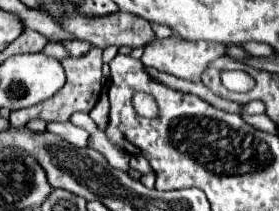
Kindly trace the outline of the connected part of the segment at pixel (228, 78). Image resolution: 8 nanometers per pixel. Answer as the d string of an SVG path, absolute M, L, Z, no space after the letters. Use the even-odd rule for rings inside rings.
M223 71L221 79L223 79L223 85L227 89L231 89L231 91L245 93L245 91L249 91L253 87L253 79L245 71Z

